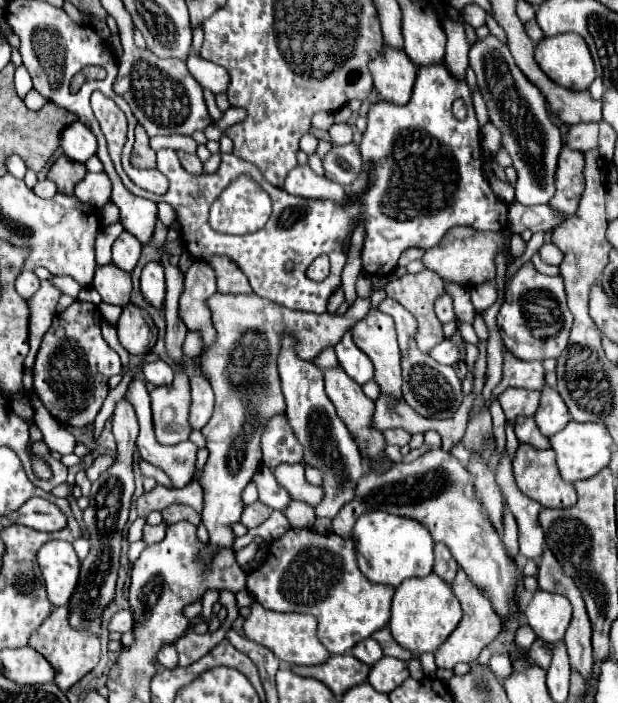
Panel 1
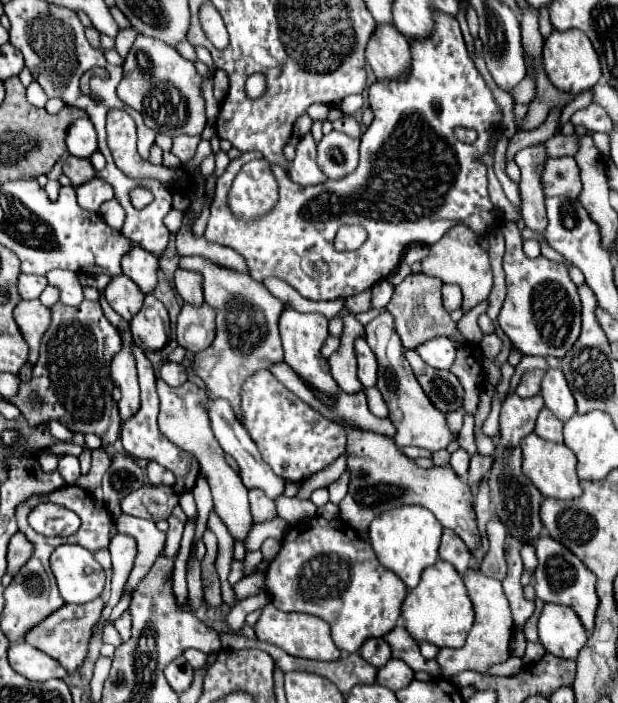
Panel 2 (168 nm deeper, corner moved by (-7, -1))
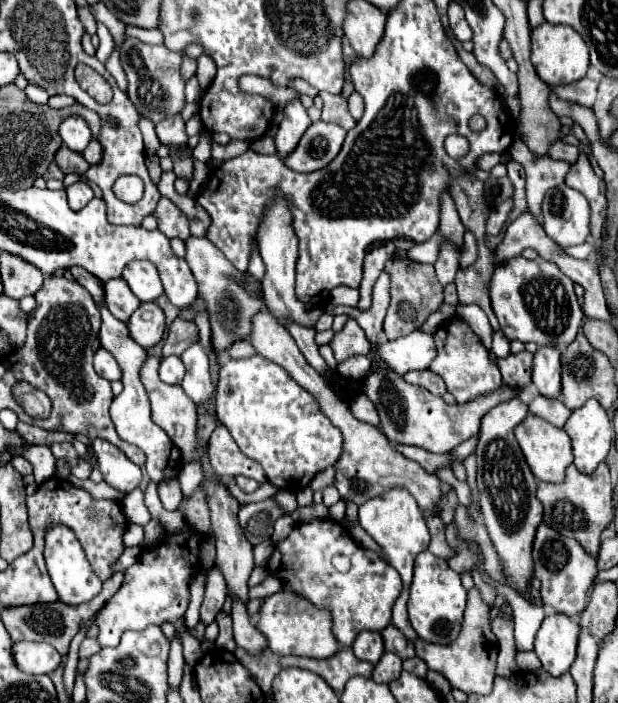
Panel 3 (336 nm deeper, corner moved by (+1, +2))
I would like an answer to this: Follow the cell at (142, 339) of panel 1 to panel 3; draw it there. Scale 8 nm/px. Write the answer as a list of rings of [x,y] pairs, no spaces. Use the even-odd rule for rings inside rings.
[[[156,302],[142,304],[128,320],[130,336],[144,348],[152,348],[164,336],[164,312]]]

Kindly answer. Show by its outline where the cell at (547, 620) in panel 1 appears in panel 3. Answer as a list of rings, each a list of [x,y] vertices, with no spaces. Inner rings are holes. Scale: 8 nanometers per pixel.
[[[550,612],[546,614],[538,634],[536,634],[536,654],[542,662],[542,668],[556,676],[562,676],[570,670],[576,658],[580,626],[574,624],[568,616]]]

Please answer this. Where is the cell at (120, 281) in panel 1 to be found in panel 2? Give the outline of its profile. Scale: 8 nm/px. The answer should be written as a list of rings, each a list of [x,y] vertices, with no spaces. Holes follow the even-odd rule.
[[[126,275],[112,279],[104,289],[104,297],[110,307],[122,315],[124,321],[130,321],[132,315],[140,311],[144,301],[144,293],[140,293],[140,287]]]

